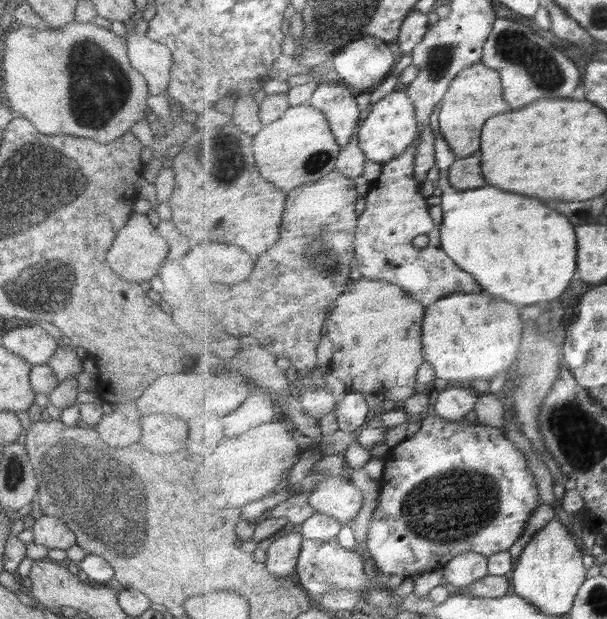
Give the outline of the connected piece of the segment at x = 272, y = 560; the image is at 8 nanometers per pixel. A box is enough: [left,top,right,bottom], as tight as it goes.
[267,532,304,577]

